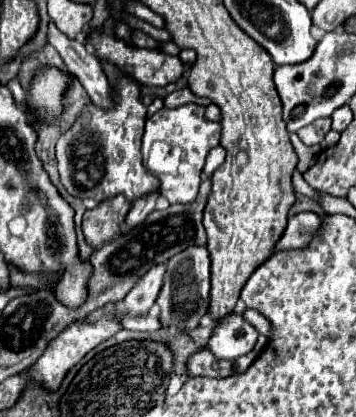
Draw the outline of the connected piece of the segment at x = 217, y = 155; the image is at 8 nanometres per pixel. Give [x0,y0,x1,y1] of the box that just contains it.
[204,146,226,176]

